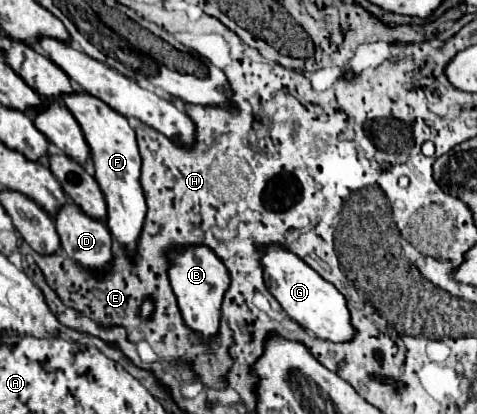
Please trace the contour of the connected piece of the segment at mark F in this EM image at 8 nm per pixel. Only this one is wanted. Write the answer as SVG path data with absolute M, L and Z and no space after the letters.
M71 92L71 94L61 94L61 100L79 122L83 136L87 138L87 144L91 148L95 180L99 182L107 202L107 226L115 236L115 240L133 252L147 212L143 190L139 184L141 156L137 150L135 132L127 124L125 116L121 116L119 112L115 112L113 108L109 108L105 102L101 102L91 94Z

